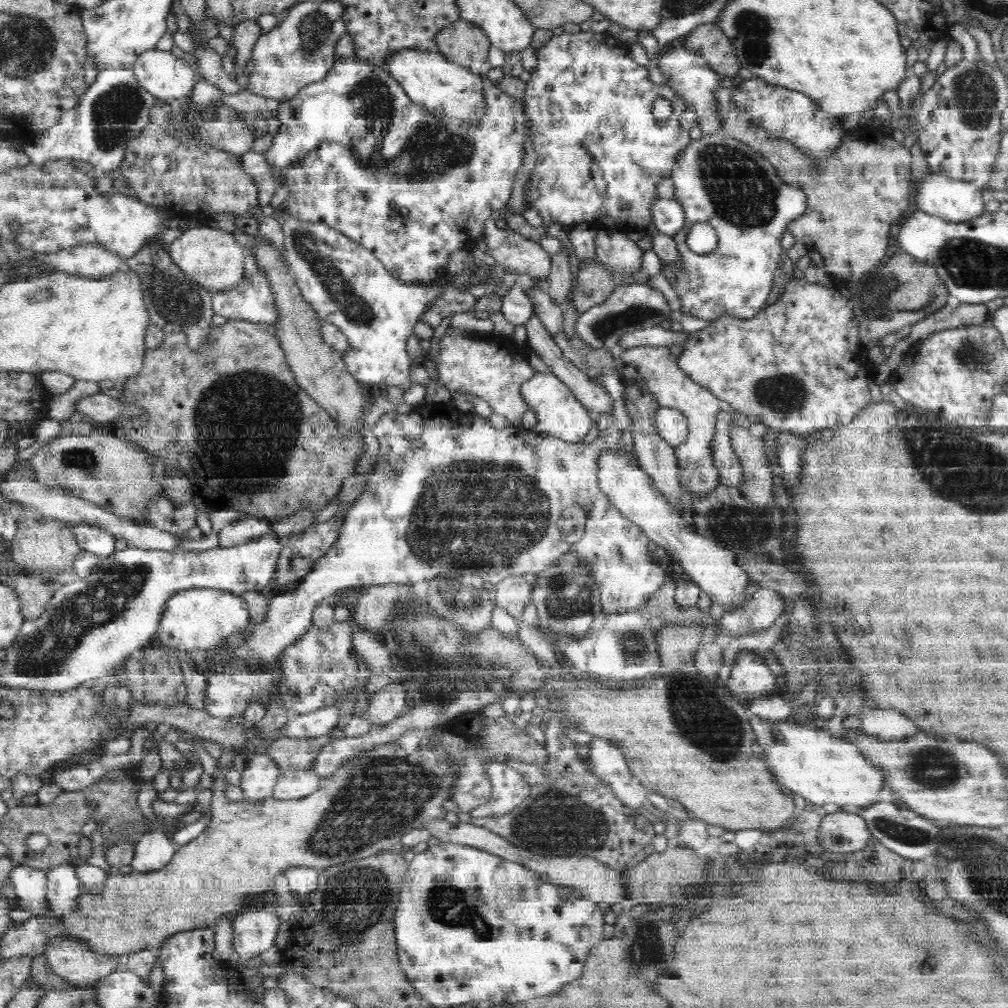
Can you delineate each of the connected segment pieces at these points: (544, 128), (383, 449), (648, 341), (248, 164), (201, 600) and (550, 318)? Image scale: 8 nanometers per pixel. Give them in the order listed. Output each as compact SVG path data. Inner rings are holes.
M580 31L578 34L570 34L564 32L561 35L554 35L543 47L535 51L537 56L537 66L531 72L531 76L526 86L526 94L524 96L524 105L526 105L525 117L531 124L530 134L532 135L532 143L536 150L536 164L532 170L530 179L528 180L529 192L526 205L533 208L540 218L542 218L543 228L548 226L576 226L576 224L584 224L594 231L614 231L619 233L629 233L633 230L641 230L647 228L652 223L652 207L655 206L656 200L660 200L657 194L657 186L662 179L671 178L671 170L678 155L686 149L692 142L689 131L683 130L680 126L680 116L687 110L686 103L682 97L678 97L666 84L654 84L649 80L649 72L646 66L638 66L632 58L630 52L620 44L616 44L616 38L607 32L598 33L594 31ZM657 99L667 99L672 103L672 114L666 120L656 120L654 118L654 102Z
M391 411L382 414L375 424L376 426L372 428L372 434L374 434L379 442L379 455L377 456L376 466L374 466L373 471L367 476L367 483L365 484L362 496L359 496L355 500L354 504L350 506L350 510L346 510L347 513L343 520L342 531L339 532L339 539L336 540L335 546L333 546L331 551L323 559L320 559L316 563L316 566L312 568L312 572L304 578L304 583L300 584L300 588L296 588L294 592L280 593L269 600L269 610L263 617L265 620L253 629L252 634L246 638L246 642L242 642L236 648L230 648L230 652L224 652L226 659L244 661L250 669L260 669L260 671L265 671L266 669L268 671L272 670L272 662L274 662L275 658L287 646L297 641L313 626L312 616L314 616L316 607L331 599L339 591L358 588L360 586L393 583L398 586L404 584L413 586L418 582L431 581L435 578L443 577L449 578L455 584L461 584L464 578L469 575L479 576L484 582L489 582L496 586L496 584L505 580L508 576L524 576L529 573L537 576L540 572L546 571L550 566L553 566L557 559L562 559L564 554L571 554L573 552L578 555L578 560L581 560L582 568L587 568L589 572L592 572L593 580L595 580L598 592L600 593L603 613L622 614L622 612L627 611L641 611L646 606L650 596L662 588L666 583L667 577L671 575L669 570L662 570L658 564L650 562L650 560L656 560L657 558L655 556L648 557L650 540L646 536L646 533L626 518L615 506L610 506L611 501L600 490L599 481L597 480L599 456L604 451L618 450L621 446L618 444L620 442L621 430L617 429L614 425L600 431L599 437L587 445L560 440L560 437L556 436L544 434L538 436L538 434L532 434L532 438L530 438L534 442L534 446L532 446L528 442L522 442L518 436L512 436L506 430L494 430L488 424L488 420L480 418L478 414L474 415L474 418L470 418L468 414L458 416L458 414L448 414L446 412L446 420L444 420L442 414L440 416L438 414L430 414L430 426L428 426L428 420L424 420L424 416L420 416L420 414L412 414L411 412L401 414L397 411ZM412 440L422 440L424 446L419 449L412 449L410 448L410 442ZM570 506L578 506L578 508L582 508L586 512L584 534L582 539L574 545L567 544L562 540L560 530L556 526L556 522L560 520L562 510Z
M658 324L650 328L641 328L636 332L628 334L622 333L618 338L620 349L632 349L638 346L666 347L672 346L685 347L691 338L691 333L682 331L670 331L663 329Z
M250 150L242 155L243 171L255 181L259 189L259 206L264 208L269 205L273 194L282 184L284 169L271 168L267 157L262 153Z
M194 588L176 592L167 600L162 612L158 632L158 644L175 651L188 654L194 649L210 651L226 643L232 635L248 630L251 614L246 601L240 596L217 589Z
M532 285L528 288L522 288L526 294L530 296L530 300L532 304L534 304L534 312L541 320L542 326L551 333L552 337L555 337L560 330L563 330L563 306L552 302L545 287L535 288L535 286Z

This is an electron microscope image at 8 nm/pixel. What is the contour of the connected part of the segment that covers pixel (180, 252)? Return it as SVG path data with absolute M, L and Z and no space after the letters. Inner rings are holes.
M206 221L200 227L184 231L169 246L168 255L189 279L198 284L198 287L205 288L213 294L222 290L232 290L240 280L243 280L246 255L244 247L236 241L233 234L215 228Z

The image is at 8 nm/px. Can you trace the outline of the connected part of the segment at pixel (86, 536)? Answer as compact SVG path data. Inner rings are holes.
M75 524L71 526L72 536L76 538L81 551L92 552L102 559L115 554L117 538L103 528L90 524Z

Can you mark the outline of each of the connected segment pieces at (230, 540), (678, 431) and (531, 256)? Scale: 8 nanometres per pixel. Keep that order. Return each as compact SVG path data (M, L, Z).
M250 516L225 524L218 534L220 547L241 546L258 537L268 536L271 532L271 525L266 519Z
M660 407L660 410L655 412L655 429L668 444L676 448L678 444L682 444L686 440L688 434L687 417L678 408Z
M486 220L487 253L496 264L502 264L510 273L528 274L545 281L551 271L551 255L541 245L512 229L496 227L495 220Z

